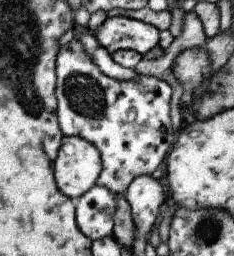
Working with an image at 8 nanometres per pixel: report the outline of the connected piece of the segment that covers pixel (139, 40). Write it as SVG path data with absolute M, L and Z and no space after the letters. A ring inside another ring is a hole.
M107 17L92 34L110 54L132 49L142 56L158 46L158 28L130 17Z

